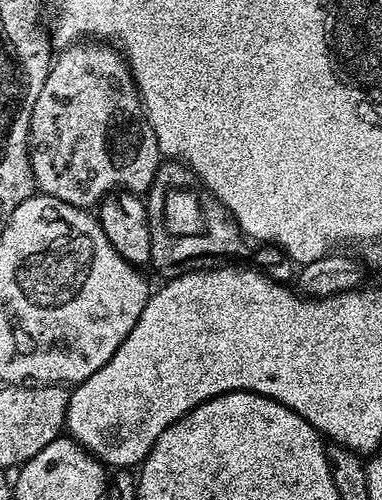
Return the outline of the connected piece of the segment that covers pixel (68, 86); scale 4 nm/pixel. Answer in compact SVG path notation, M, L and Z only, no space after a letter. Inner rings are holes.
M76 42L64 47L60 52L63 53L60 56L58 53L54 57L49 74L45 78L45 86L41 86L41 94L37 94L37 102L33 106L33 118L29 130L29 150L36 189L42 195L61 198L61 202L69 202L69 206L88 210L102 204L103 199L116 190L146 194L151 189L151 183L159 169L161 153L157 146L157 138L153 134L153 126L147 121L147 114L143 111L143 100L139 97L135 80L131 77L131 69L127 67L127 57L118 47L107 42Z

